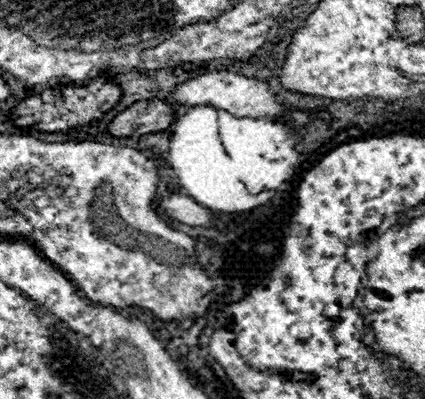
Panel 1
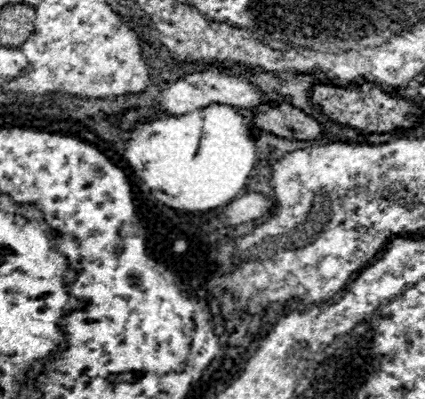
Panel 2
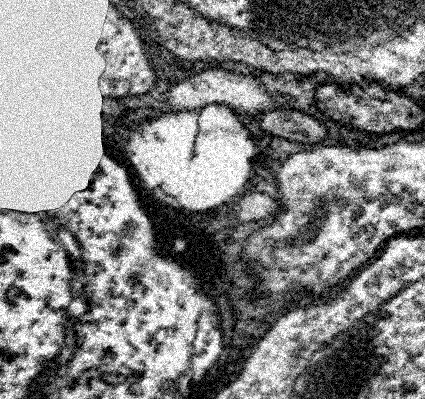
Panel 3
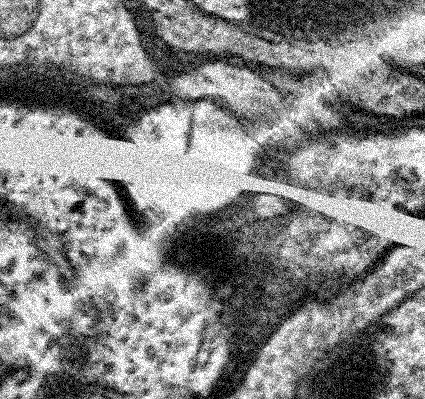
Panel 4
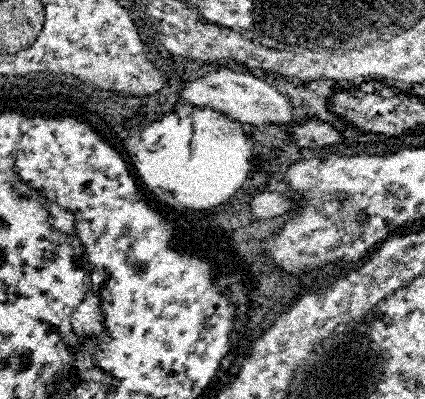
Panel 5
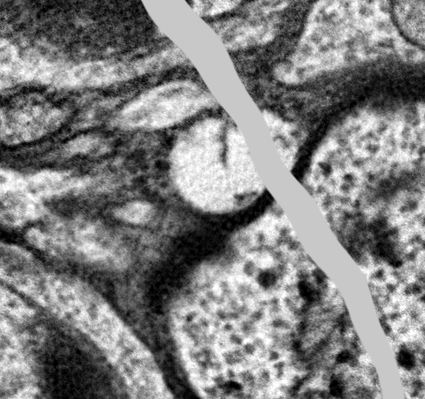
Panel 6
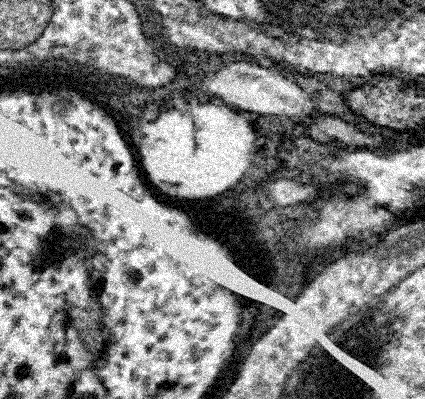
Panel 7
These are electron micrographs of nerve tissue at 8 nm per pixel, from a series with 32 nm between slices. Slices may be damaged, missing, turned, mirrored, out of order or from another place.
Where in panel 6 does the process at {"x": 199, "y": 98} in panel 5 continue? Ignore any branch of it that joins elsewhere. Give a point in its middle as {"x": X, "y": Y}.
{"x": 175, "y": 101}

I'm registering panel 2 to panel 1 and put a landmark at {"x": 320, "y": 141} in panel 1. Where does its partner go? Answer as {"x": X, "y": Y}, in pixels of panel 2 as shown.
{"x": 104, "y": 141}

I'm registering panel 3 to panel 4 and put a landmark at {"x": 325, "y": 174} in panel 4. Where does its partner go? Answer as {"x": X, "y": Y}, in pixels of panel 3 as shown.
{"x": 317, "y": 186}

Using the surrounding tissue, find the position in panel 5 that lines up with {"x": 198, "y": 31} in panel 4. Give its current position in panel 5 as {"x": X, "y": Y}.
{"x": 202, "y": 39}

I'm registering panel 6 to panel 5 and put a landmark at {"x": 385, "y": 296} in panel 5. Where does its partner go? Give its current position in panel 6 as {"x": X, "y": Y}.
{"x": 31, "y": 301}

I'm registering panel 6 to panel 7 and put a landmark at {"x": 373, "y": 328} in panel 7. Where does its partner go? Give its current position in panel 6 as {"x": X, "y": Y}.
{"x": 48, "y": 338}

